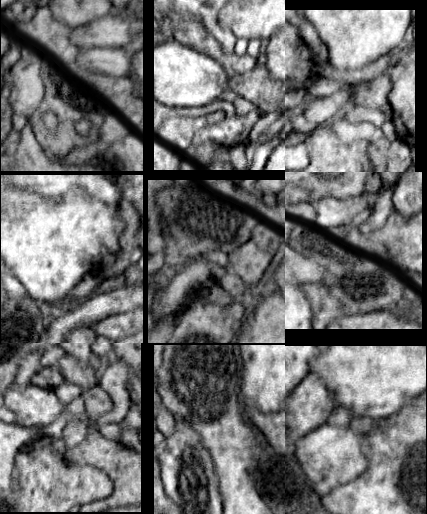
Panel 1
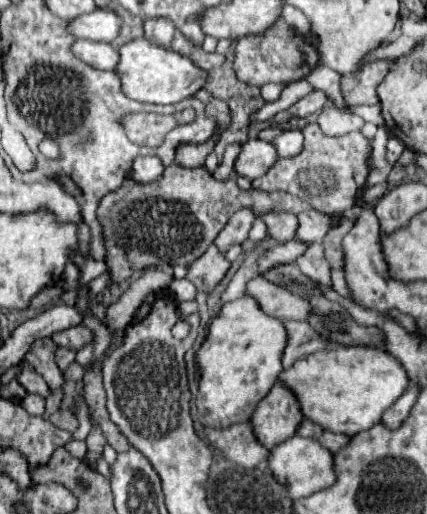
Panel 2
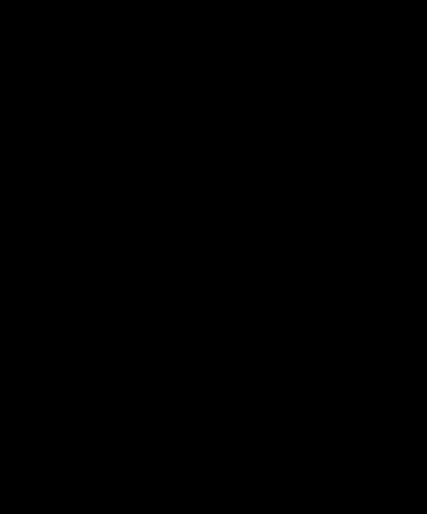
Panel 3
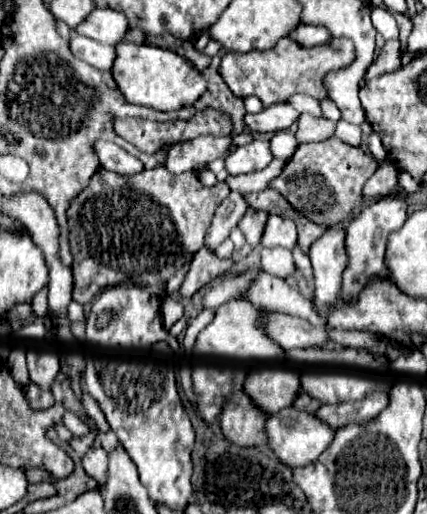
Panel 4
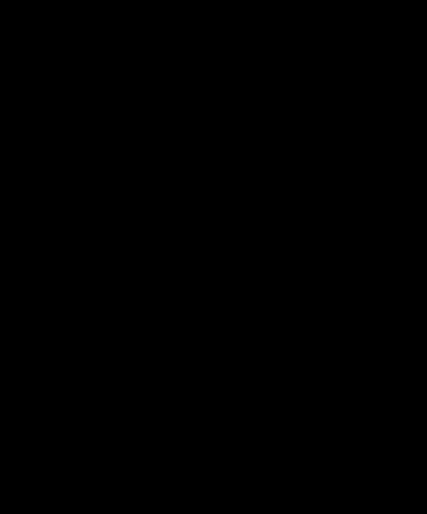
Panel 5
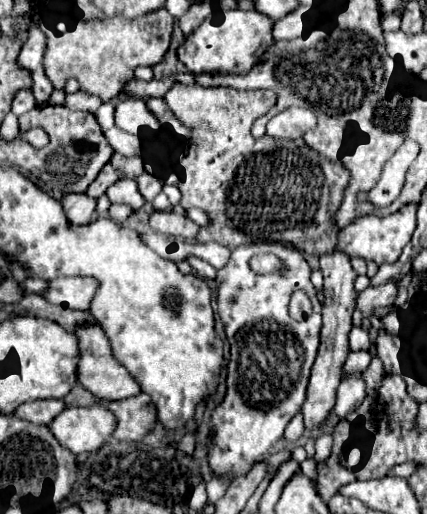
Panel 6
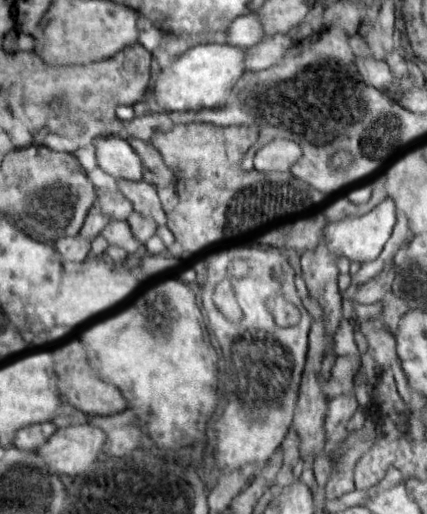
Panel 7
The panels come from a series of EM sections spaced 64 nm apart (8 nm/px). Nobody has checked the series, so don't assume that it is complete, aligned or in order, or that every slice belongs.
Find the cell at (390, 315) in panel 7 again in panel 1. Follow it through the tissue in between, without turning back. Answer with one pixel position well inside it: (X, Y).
(77, 372)

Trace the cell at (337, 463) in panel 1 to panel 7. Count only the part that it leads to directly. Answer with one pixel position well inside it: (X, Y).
(68, 452)

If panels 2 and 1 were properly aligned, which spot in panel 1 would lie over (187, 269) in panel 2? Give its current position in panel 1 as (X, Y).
(232, 257)

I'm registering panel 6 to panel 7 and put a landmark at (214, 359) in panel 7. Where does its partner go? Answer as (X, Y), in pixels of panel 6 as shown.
(225, 349)

